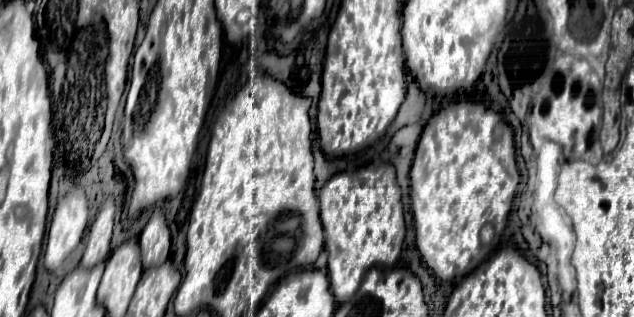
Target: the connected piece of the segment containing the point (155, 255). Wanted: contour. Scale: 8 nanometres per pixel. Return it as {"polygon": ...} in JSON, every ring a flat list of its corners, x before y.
{"polygon":[[153,208,151,218,139,236,139,246,143,266,159,266,169,258,171,234,165,224,165,214,159,208]]}

